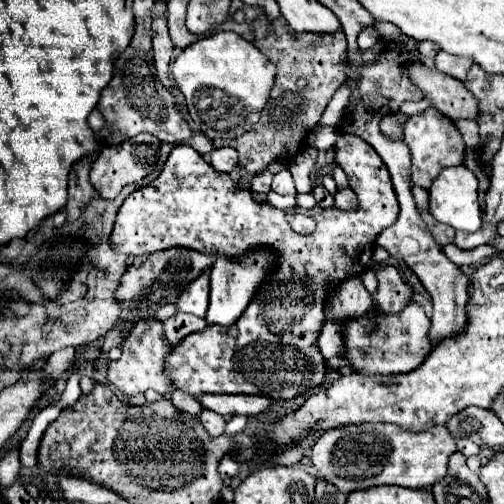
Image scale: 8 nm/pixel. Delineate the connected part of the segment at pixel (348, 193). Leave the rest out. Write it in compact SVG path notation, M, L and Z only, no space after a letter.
M338 186L334 202L340 210L356 210L356 194L350 186Z

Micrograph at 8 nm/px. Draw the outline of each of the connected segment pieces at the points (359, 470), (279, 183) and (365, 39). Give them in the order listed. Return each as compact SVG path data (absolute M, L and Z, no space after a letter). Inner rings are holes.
M364 424L364 426L344 426L324 432L318 442L312 448L312 464L320 472L320 476L334 486L340 488L340 492L350 494L354 490L364 490L372 486L382 484L396 484L404 488L432 488L436 482L440 482L448 474L448 458L456 452L456 442L452 436L448 436L446 426L432 426L424 432L408 432L400 426L382 426L382 424Z
M280 170L274 174L274 180L272 180L272 190L278 192L278 194L296 194L296 188L294 188L294 180L292 180L292 174L288 170Z
M370 26L368 30L364 30L364 32L360 32L360 36L358 36L358 46L362 48L362 50L366 50L366 48L372 48L376 42L378 42L378 32Z

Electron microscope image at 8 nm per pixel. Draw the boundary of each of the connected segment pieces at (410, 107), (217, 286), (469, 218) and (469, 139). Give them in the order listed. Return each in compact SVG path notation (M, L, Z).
M422 98L420 102L404 102L402 108L400 108L400 112L412 116L412 114L422 112L422 110L426 110L426 108L430 108L430 102L428 102L428 98Z
M270 250L248 252L240 260L218 256L210 270L210 306L206 312L206 322L218 326L232 326L238 320L238 316L246 310L248 302L252 300L262 280L272 274L274 264L276 264L276 256Z
M452 166L438 174L438 178L432 182L430 190L430 214L456 230L464 232L476 232L482 224L482 210L478 202L478 180L466 166Z
M456 120L454 124L456 124L458 132L462 134L466 146L476 148L478 146L478 124L476 124L476 120Z

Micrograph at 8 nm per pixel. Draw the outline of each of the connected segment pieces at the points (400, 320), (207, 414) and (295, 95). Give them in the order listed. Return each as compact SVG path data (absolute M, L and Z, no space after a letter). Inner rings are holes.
M410 302L406 310L394 316L372 312L370 316L346 324L346 354L342 358L346 358L350 366L362 374L412 372L434 348L432 340L428 338L428 330L430 320L418 302Z
M202 410L202 414L198 416L198 420L202 422L202 426L204 426L204 428L208 430L208 434L212 434L212 436L220 436L220 434L224 432L224 426L226 426L224 418L222 418L220 414L212 412L212 410Z
M266 14L258 16L252 22L252 32L254 44L270 58L278 74L268 104L262 110L260 122L254 124L252 130L248 130L244 136L226 140L224 146L232 146L238 152L242 168L258 174L266 170L266 166L274 160L288 160L296 156L302 148L302 142L306 142L308 132L322 118L326 104L346 80L346 38L342 30L338 30L336 34L294 32L282 16L268 20ZM270 26L274 26L272 32Z

